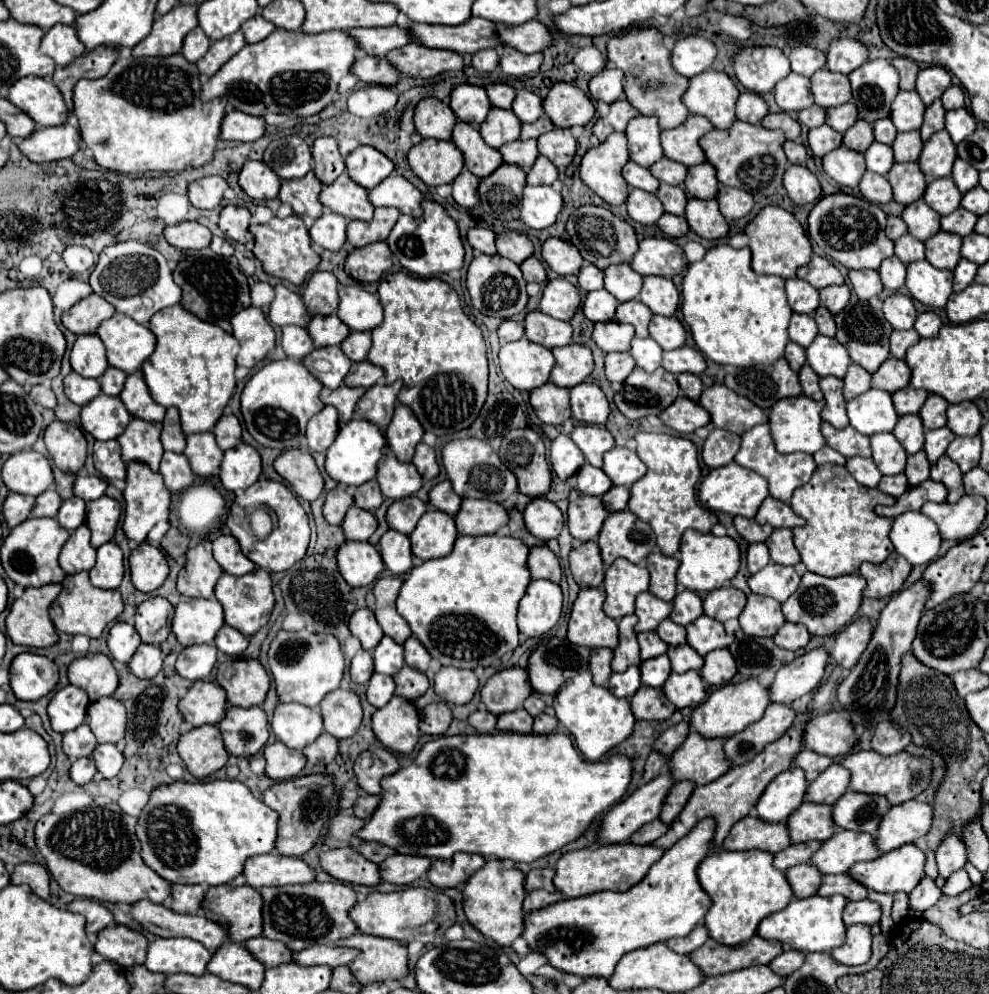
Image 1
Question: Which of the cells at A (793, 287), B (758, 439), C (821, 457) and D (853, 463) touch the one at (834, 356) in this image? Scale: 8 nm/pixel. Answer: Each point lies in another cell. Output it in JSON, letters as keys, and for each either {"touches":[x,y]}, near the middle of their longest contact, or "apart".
{"A":"apart","B":"apart","C":"apart","D":"apart"}

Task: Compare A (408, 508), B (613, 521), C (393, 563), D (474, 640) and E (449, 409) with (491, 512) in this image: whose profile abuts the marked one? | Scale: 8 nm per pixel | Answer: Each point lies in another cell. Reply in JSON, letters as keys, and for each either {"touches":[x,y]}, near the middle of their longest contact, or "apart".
{"A":"apart","B":"apart","C":"apart","D":{"touches":[479,535]},"E":"apart"}

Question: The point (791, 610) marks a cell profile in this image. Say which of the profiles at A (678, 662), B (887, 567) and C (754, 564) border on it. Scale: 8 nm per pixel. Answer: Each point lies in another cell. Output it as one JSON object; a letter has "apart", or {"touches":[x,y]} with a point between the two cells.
{"A":"apart","B":{"touches":[866,582]},"C":"apart"}

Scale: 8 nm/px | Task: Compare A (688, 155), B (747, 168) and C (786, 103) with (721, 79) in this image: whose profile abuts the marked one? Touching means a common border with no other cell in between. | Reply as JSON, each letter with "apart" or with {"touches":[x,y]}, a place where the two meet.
{"A":{"touches":[705,118]},"B":{"touches":[726,128]},"C":"apart"}

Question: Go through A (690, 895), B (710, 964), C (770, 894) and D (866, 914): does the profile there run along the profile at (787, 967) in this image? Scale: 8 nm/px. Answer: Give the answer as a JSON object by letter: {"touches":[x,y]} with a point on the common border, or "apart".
{"A":"apart","B":{"touches":[776,956]},"C":"apart","D":"apart"}

